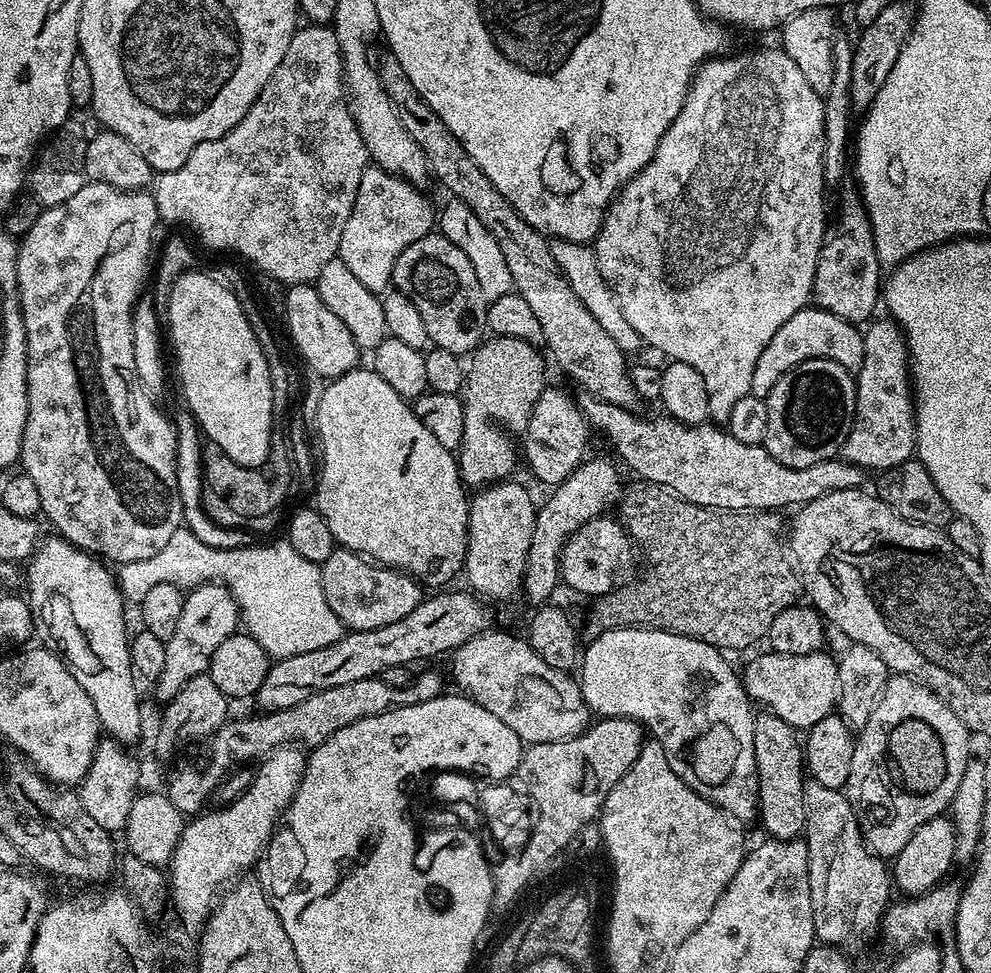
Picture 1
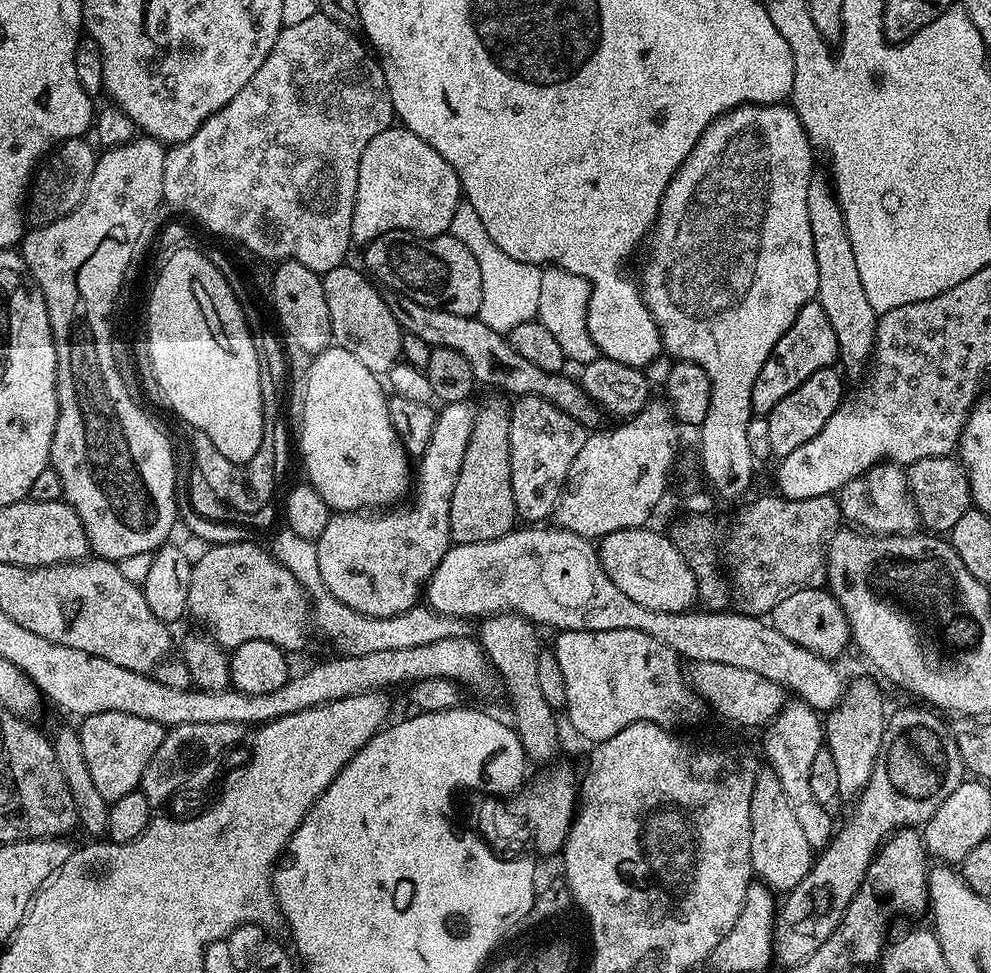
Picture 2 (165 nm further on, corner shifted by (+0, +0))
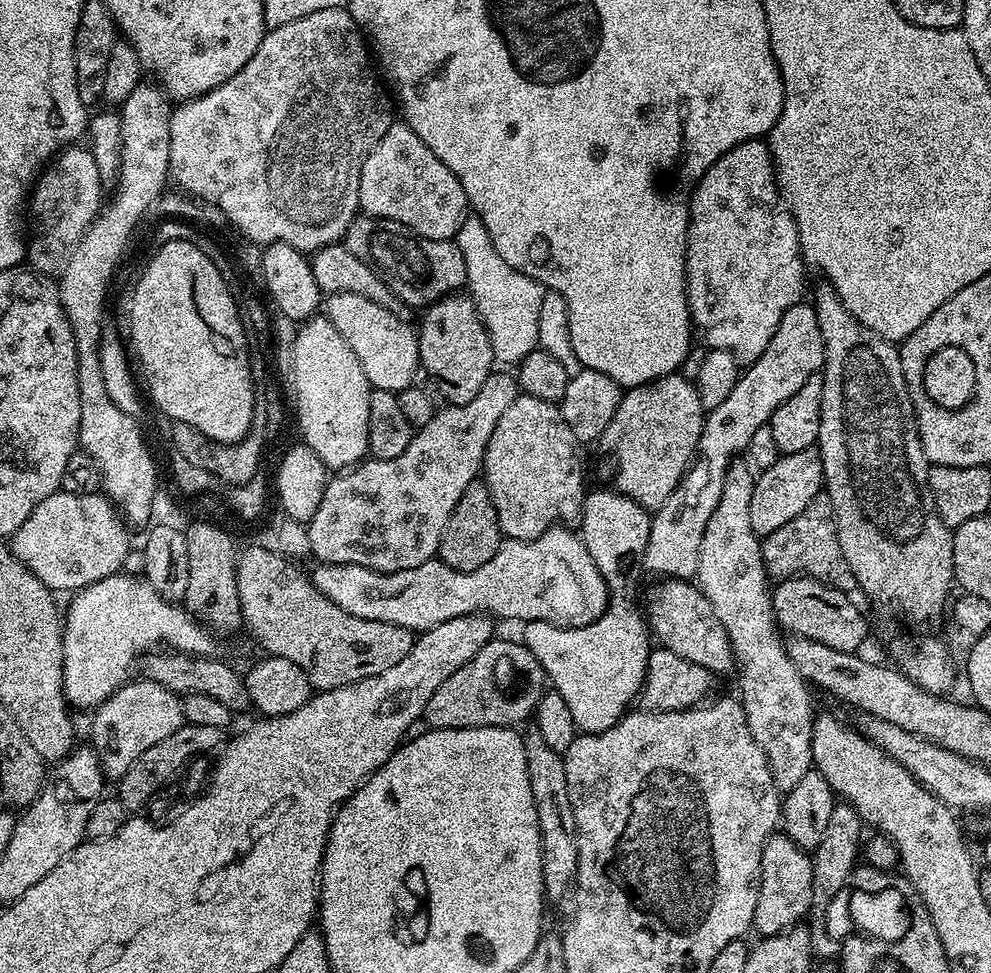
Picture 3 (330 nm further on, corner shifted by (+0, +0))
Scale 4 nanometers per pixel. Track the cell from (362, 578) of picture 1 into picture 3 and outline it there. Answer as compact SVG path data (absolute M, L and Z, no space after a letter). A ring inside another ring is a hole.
M494 370L488 375L486 382L482 382L482 390L478 390L478 394L474 394L474 398L470 398L470 402L448 404L444 406L441 412L440 409L433 411L430 422L426 422L426 426L415 429L410 446L406 446L406 450L402 450L402 454L398 454L398 458L386 458L385 460L368 458L347 470L341 471L339 474L333 475L326 486L326 494L322 494L322 503L319 504L314 518L310 518L310 522L306 526L310 538L311 555L313 557L317 556L315 559L322 564L366 566L375 572L410 570L414 566L422 566L422 562L433 559L440 551L440 539L454 506L458 506L458 498L462 498L466 486L473 484L477 477L481 475L484 467L484 451L490 442L490 434L494 434L494 426L498 426L498 418L502 418L502 414L506 414L508 407L514 406L516 397L519 395L521 395L521 390L519 384L516 383L515 375L508 370Z

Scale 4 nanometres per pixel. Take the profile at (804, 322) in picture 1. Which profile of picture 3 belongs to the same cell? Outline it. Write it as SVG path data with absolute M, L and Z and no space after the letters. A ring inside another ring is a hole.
M807 302L790 306L790 310L782 314L782 322L778 322L778 330L774 330L770 346L766 346L760 357L741 371L738 382L734 390L730 390L729 396L705 415L692 467L680 479L674 494L670 494L670 498L666 498L664 505L655 509L651 517L652 529L650 538L644 543L642 568L644 564L645 570L653 572L656 578L688 580L695 577L698 570L698 550L702 550L702 534L706 534L706 522L710 522L710 514L714 514L714 506L718 506L718 498L722 496L722 482L726 480L726 470L732 465L732 461L747 449L751 436L758 431L758 426L771 421L772 411L778 410L778 406L782 406L782 402L786 402L790 394L795 394L806 382L806 378L810 378L810 374L820 372L823 367L824 343L822 330L818 330L815 307Z

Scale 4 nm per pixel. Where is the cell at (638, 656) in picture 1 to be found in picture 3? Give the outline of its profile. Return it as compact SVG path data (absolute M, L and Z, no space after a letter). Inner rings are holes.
M615 582L608 586L608 608L593 624L587 624L575 629L574 634L558 634L555 624L547 624L541 620L530 620L523 625L522 642L538 658L544 667L545 677L551 687L562 698L566 698L566 707L574 717L577 729L581 733L605 732L610 730L629 711L628 703L639 697L644 686L644 675L648 669L648 653L650 651L650 629L646 623L645 613L632 599L636 592L630 585L624 584L619 588Z

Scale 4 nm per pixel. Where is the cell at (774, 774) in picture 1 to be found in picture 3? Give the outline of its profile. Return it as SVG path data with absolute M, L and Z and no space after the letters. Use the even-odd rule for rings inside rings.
M773 834L768 837L762 850L762 862L760 863L760 882L756 893L756 905L754 906L754 918L752 928L760 931L761 937L777 936L779 932L785 932L787 928L797 927L800 920L809 915L811 909L811 878L813 857L803 848L799 848L792 839L783 834Z

